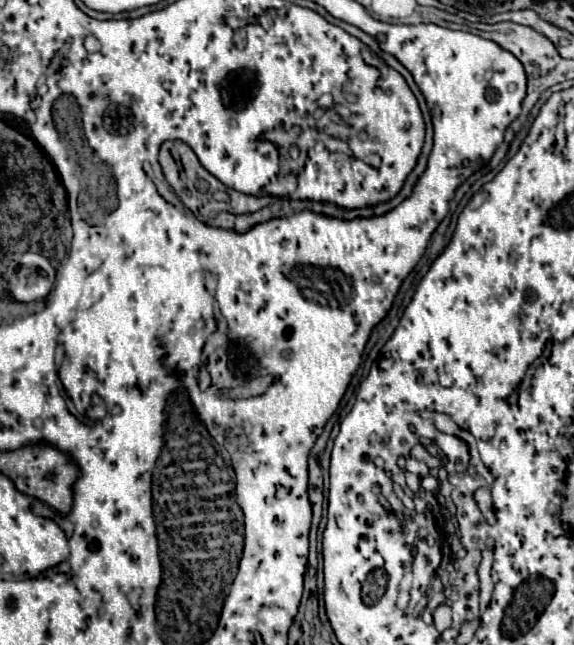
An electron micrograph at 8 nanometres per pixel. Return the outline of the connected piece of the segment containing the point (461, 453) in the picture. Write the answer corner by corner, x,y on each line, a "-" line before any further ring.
433,433
429,437
435,441
435,445
441,451
447,451
447,457
449,457
447,471
451,471
451,463
469,463
469,449
467,449
465,441
459,441
445,433

